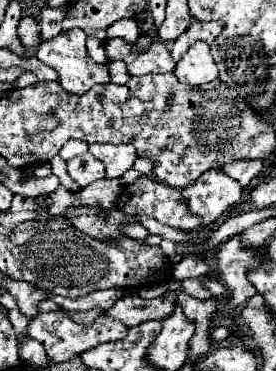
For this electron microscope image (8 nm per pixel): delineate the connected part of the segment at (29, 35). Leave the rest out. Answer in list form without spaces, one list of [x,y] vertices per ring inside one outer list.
[[[23,16],[19,22],[19,40],[27,50],[35,50],[41,44],[41,26],[33,16]]]

